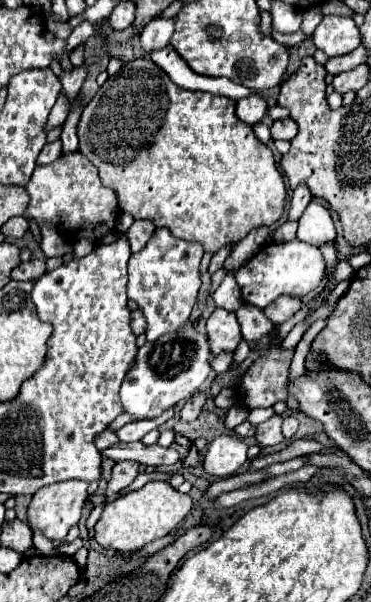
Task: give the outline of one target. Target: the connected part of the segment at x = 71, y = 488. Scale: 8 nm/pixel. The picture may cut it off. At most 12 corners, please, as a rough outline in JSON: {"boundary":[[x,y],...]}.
{"boundary":[[88,482],[40,488],[30,528],[62,540],[80,520]]}

